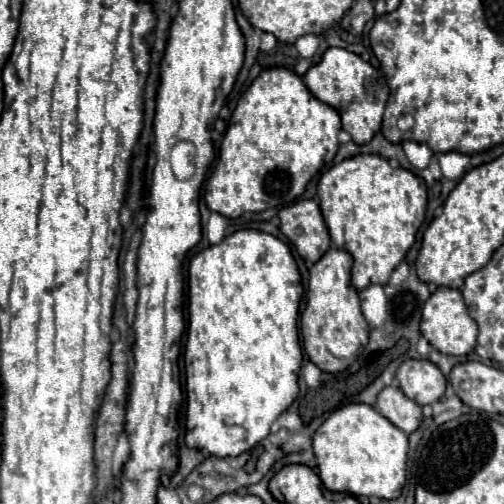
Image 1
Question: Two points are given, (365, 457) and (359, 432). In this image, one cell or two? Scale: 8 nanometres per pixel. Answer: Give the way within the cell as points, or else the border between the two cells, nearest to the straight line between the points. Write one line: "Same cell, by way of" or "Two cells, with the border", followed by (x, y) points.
Same cell, by way of (360, 454)

